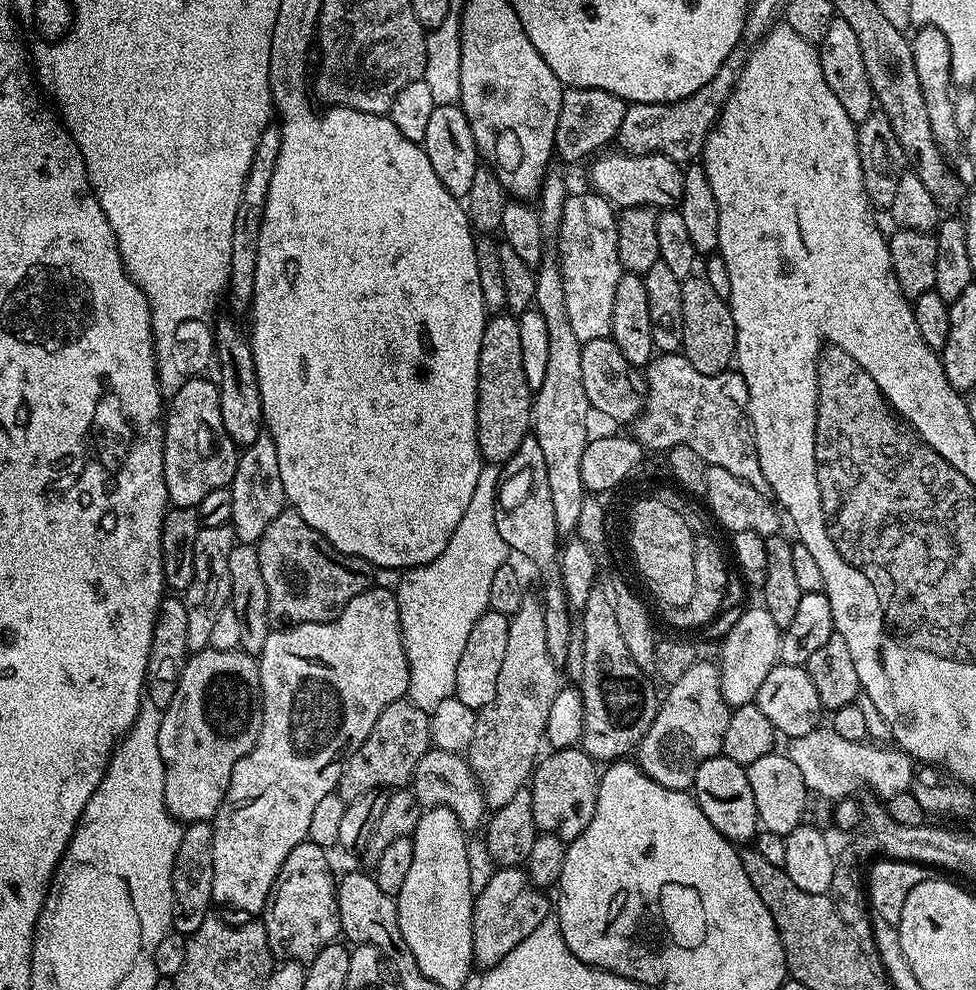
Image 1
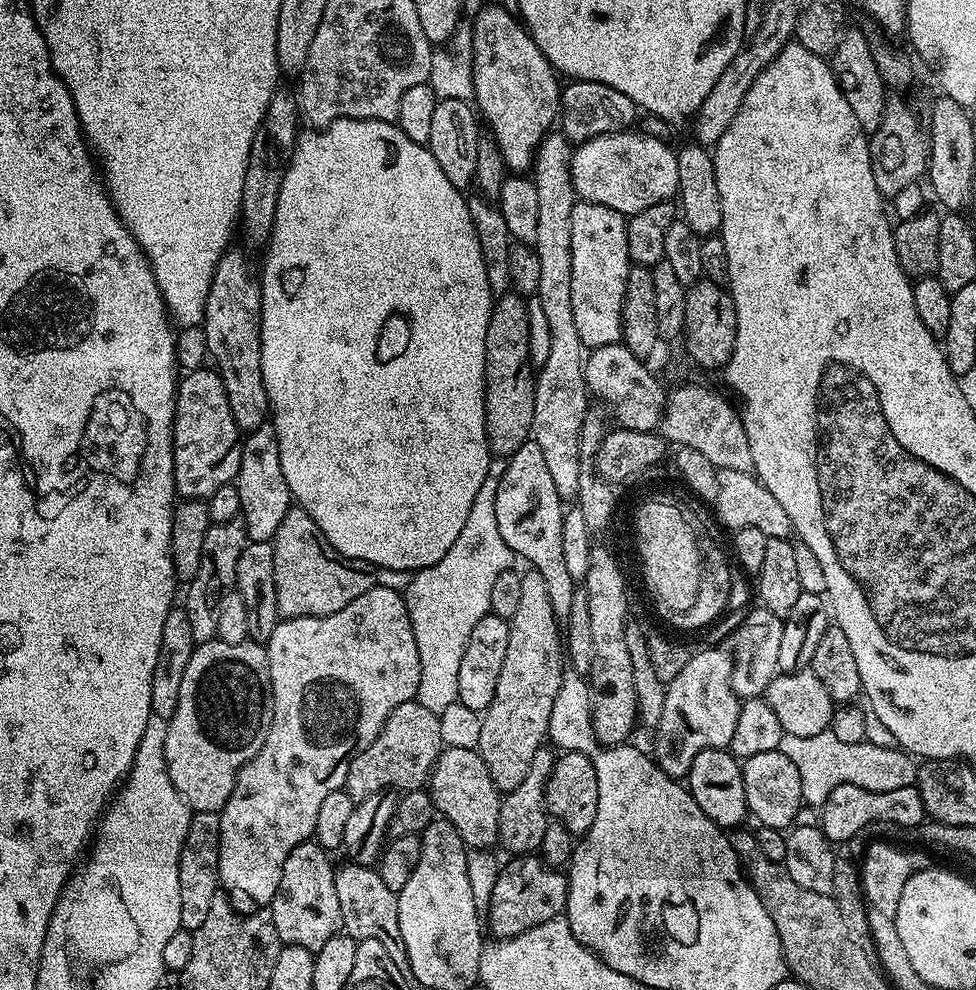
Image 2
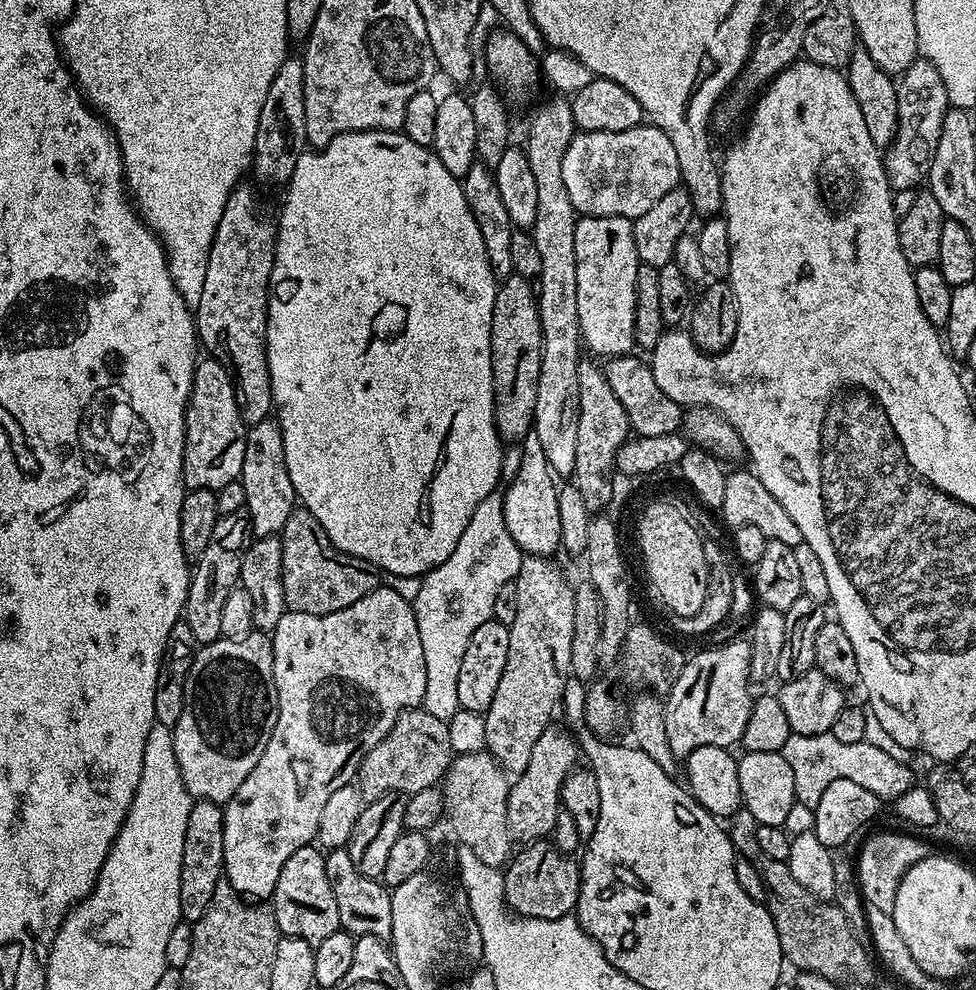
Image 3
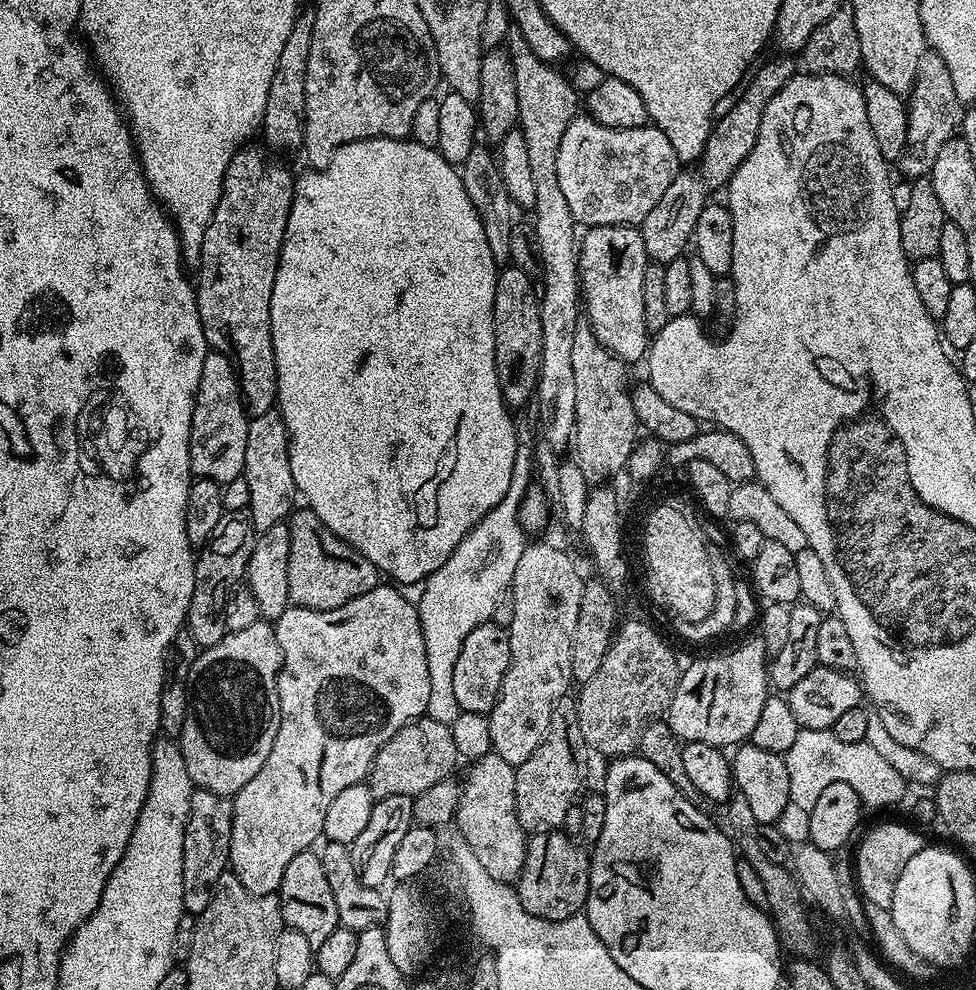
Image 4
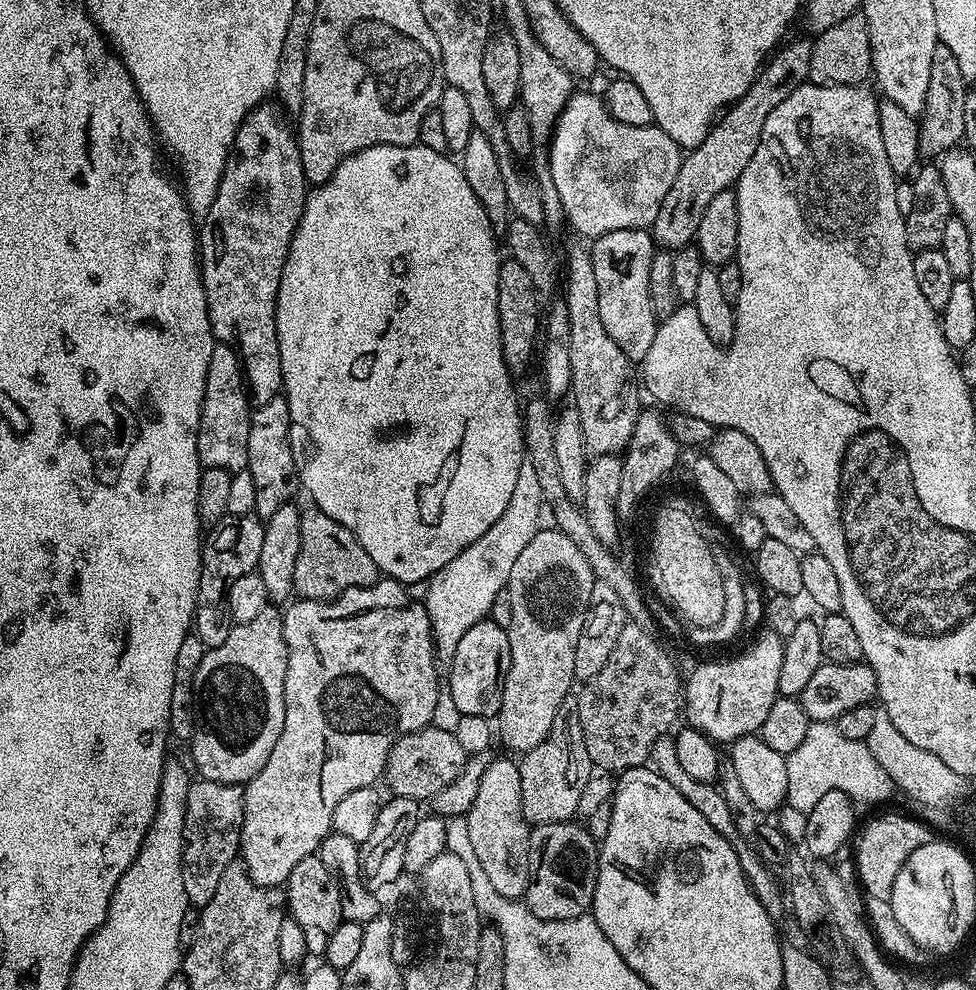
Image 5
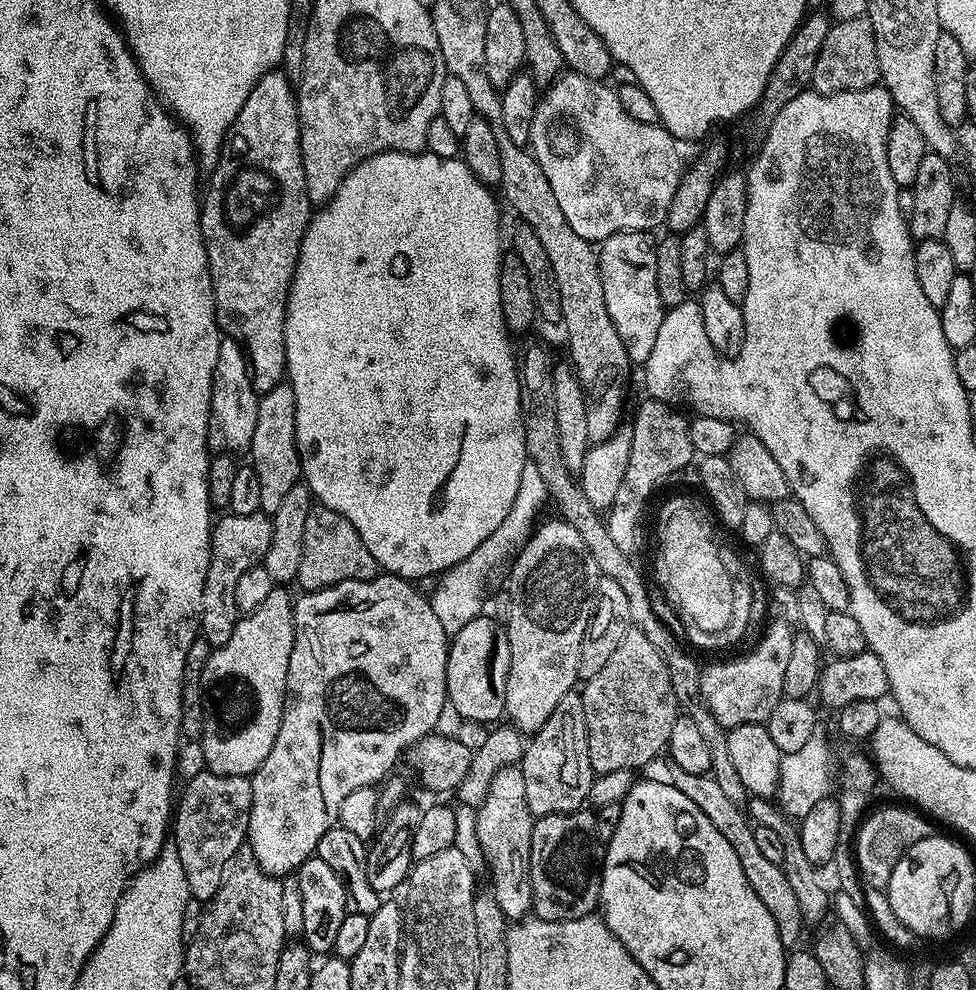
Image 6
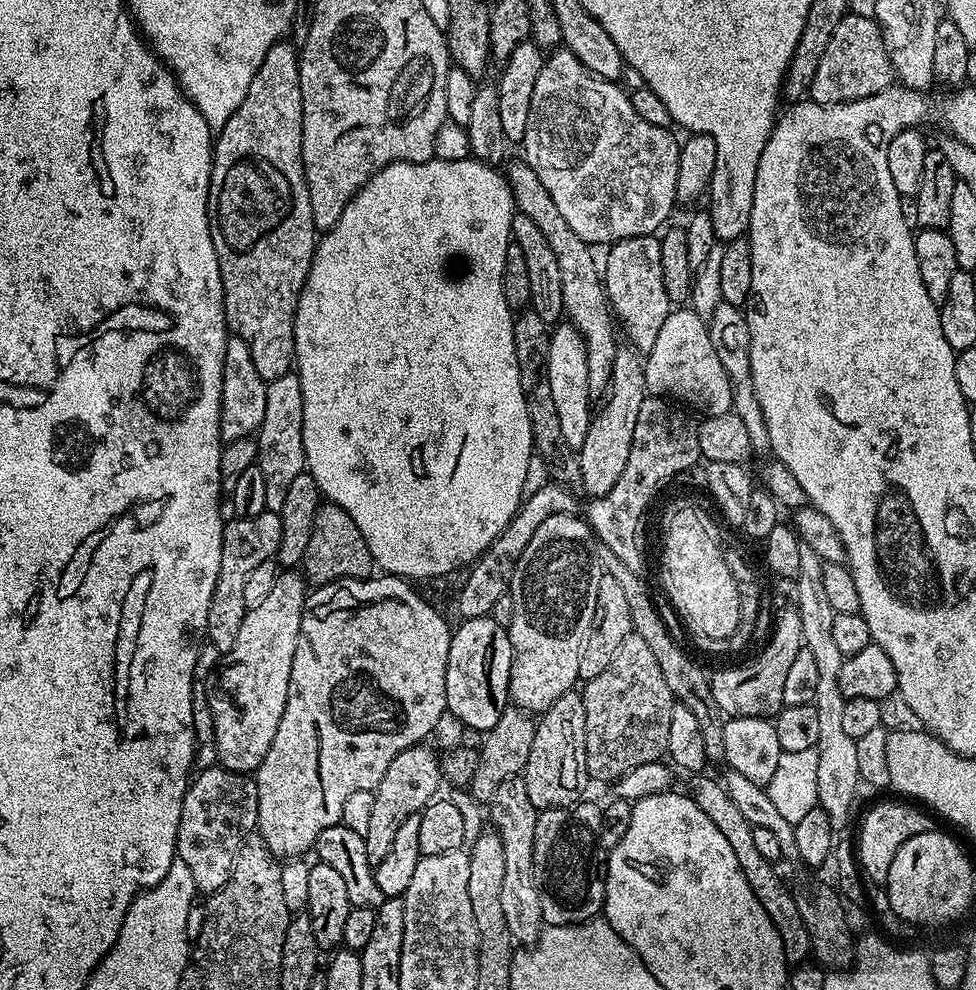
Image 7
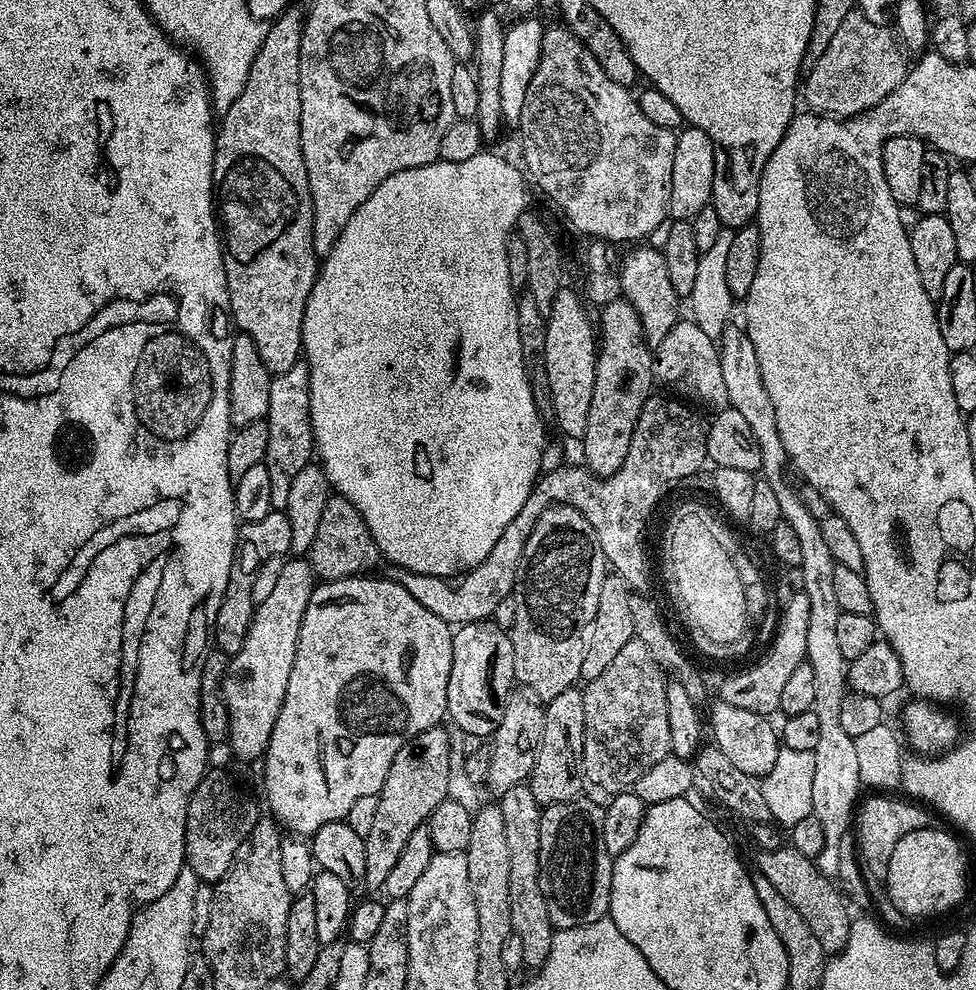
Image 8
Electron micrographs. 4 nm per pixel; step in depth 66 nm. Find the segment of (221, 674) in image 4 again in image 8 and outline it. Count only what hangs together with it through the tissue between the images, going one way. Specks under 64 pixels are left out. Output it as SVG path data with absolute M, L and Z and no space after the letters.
M291 558L285 559L282 571L278 574L278 582L274 586L273 592L268 595L261 604L256 605L256 613L252 615L250 622L250 630L246 634L246 642L242 642L242 650L238 650L236 656L231 657L228 661L228 669L224 675L224 685L222 686L222 694L224 695L224 705L230 714L230 730L228 731L227 747L232 747L232 752L240 760L256 760L259 761L264 755L264 751L268 749L270 742L270 734L274 730L274 722L278 722L278 714L282 710L282 702L286 694L286 682L290 682L290 670L294 666L294 654L298 650L298 634L302 630L302 618L306 614L306 606L310 606L310 594L314 594L318 577L312 568L312 563L307 558Z

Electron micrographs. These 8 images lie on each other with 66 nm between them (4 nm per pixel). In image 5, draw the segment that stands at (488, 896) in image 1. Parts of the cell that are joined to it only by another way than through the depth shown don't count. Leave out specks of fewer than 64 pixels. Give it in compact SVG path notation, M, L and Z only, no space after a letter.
M567 820L553 824L537 824L528 833L530 838L530 882L524 891L523 903L543 920L569 920L585 915L591 909L594 886L598 882L600 850L596 839L583 823Z

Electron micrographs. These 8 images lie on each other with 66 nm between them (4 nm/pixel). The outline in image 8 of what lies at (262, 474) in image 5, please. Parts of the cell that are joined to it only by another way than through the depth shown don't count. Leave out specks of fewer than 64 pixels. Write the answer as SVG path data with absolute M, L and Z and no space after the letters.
M301 362L290 366L290 370L273 375L266 419L270 438L266 445L264 465L270 474L270 502L273 509L283 510L290 498L290 485L293 484L298 470L314 460L316 443L310 422L310 370L307 364Z

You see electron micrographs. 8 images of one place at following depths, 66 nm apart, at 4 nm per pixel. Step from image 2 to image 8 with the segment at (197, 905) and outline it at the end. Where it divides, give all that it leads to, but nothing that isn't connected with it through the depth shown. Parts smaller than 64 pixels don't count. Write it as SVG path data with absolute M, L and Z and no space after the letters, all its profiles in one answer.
M215 770L205 772L192 791L190 806L186 810L186 866L194 870L201 882L221 880L230 870L238 846L252 833L261 818L262 808L260 812L255 798L247 796L230 773Z

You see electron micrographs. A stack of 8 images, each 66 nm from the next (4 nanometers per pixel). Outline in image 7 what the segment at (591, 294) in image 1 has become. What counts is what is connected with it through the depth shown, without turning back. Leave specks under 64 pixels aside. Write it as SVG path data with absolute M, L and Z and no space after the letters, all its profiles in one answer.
M655 235L635 236L618 240L607 249L608 257L602 260L604 292L611 305L615 319L628 335L627 343L641 354L654 350L658 330L666 322L670 311L670 301L666 285L662 282L662 250Z

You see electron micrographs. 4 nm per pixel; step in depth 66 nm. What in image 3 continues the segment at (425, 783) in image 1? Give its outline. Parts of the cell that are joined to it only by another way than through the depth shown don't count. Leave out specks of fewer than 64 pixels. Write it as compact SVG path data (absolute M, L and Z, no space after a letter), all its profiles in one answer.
M487 750L461 756L453 755L452 764L442 781L444 816L452 823L453 834L461 840L459 843L463 847L474 850L474 854L478 854L478 858L482 858L482 862L486 862L486 866L494 866L498 869L503 869L507 865L514 852L514 841L506 822L509 787L509 773L500 767L499 762Z

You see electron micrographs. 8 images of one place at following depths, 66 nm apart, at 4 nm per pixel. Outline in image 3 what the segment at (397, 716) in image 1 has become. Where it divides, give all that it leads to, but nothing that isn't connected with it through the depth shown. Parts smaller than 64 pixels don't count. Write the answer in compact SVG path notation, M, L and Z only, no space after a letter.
M423 706L404 712L390 726L390 734L374 746L363 759L357 772L356 785L365 803L377 801L387 792L411 794L418 790L435 788L443 781L452 764L450 730L447 720L434 718Z

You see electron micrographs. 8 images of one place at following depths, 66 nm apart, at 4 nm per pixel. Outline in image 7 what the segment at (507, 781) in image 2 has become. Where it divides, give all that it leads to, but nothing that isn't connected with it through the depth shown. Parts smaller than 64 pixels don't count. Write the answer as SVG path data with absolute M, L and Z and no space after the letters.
M567 511L546 518L522 550L512 575L514 612L507 626L512 647L508 695L515 707L529 714L543 714L562 694L577 687L578 654L598 602L602 560L592 553L594 537L587 519L572 515Z

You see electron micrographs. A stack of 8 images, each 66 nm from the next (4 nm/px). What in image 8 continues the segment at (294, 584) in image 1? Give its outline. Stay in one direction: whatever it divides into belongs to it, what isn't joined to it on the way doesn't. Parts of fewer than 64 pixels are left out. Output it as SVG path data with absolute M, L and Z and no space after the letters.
M335 494L329 495L326 507L322 509L322 519L318 522L312 549L307 552L306 558L312 563L317 577L324 582L371 573L371 568L382 560L362 514L354 510L349 500Z

